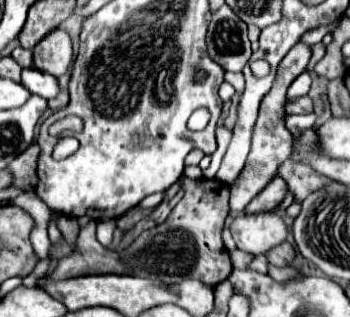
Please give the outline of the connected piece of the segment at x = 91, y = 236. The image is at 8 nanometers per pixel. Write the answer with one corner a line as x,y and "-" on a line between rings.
181,177
181,189
185,191
183,199
173,207
165,223
155,225
153,229
143,231
127,249
121,253
109,251
95,239
97,223
89,217
79,217
81,233
77,237
77,251
69,257
63,257
55,271
49,275
51,281
81,277
81,275
99,275
99,273
117,273
117,275
137,275
163,281
165,285
181,283
183,279
199,279
209,287
215,287
219,281
225,281
231,273
229,253
223,245
221,231
225,217
229,213
229,187
217,179
189,179

